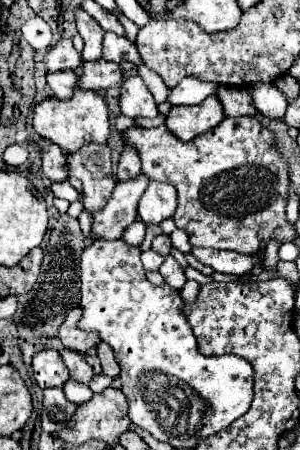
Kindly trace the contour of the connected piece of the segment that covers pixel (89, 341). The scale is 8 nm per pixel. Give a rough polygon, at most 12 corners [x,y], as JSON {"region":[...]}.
{"region":[[80,308],[70,310],[58,330],[64,348],[84,354],[100,340],[76,328]]}

